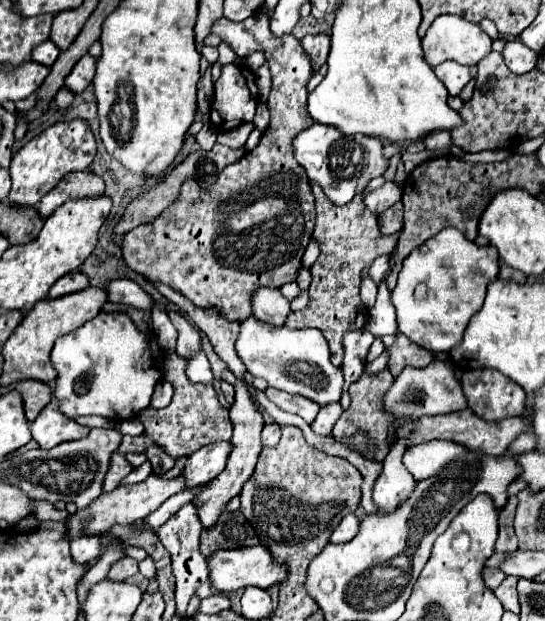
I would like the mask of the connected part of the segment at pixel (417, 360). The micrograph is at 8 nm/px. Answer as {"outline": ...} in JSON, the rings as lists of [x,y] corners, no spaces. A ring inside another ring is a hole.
{"outline":[[[402,333],[396,335],[396,341],[386,351],[388,351],[388,367],[386,369],[392,373],[392,377],[398,377],[398,371],[402,371],[408,365],[412,365],[412,367],[426,367],[434,359],[432,353],[428,353],[422,347],[414,345]]]}

